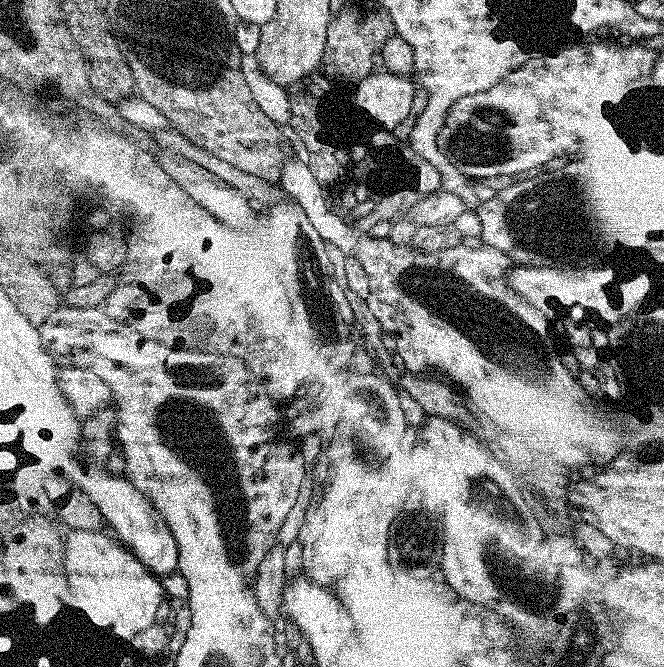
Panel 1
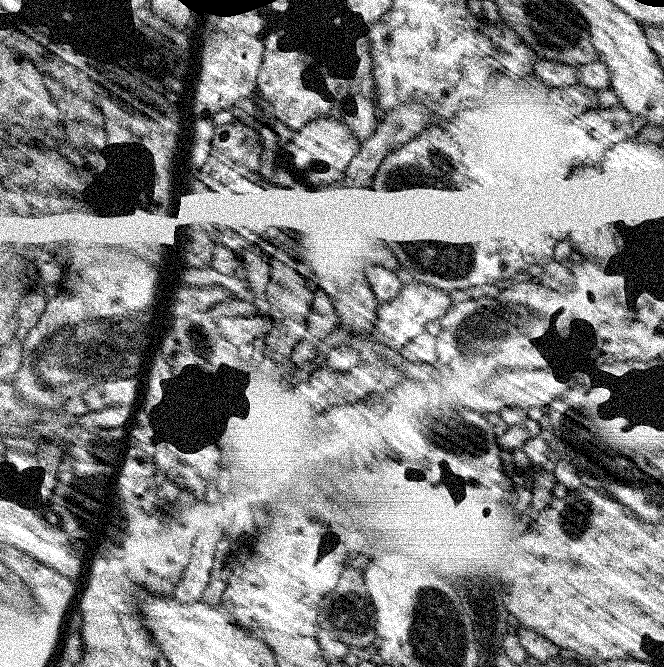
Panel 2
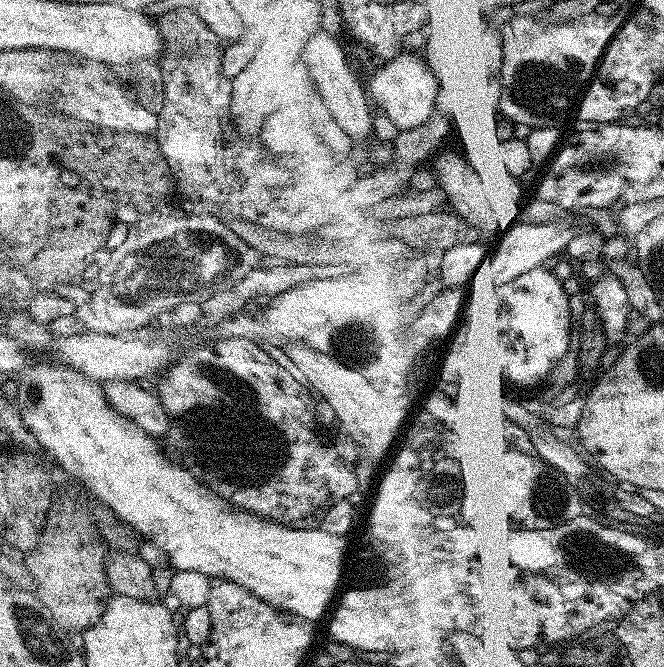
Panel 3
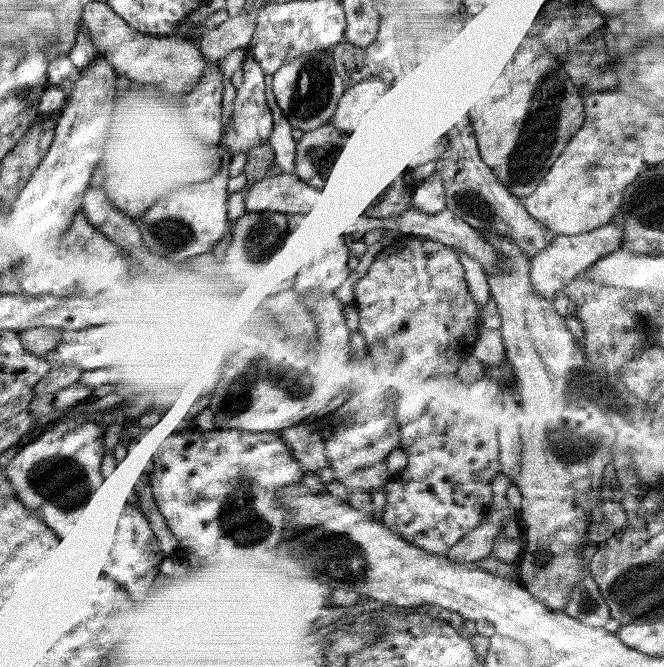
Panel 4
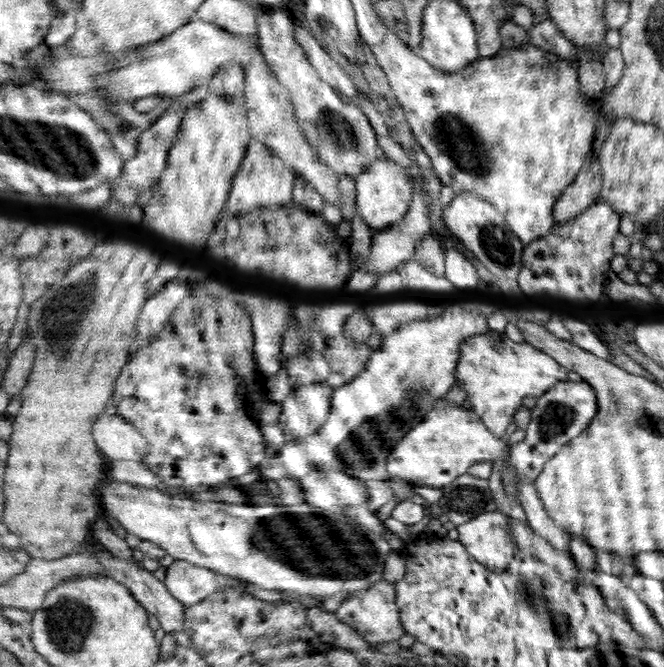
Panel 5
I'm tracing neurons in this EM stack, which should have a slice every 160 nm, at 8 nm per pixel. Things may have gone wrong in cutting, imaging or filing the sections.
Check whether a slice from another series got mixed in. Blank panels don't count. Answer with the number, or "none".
none

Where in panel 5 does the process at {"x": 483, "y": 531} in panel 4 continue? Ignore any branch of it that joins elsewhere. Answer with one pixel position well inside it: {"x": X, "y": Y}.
{"x": 119, "y": 439}

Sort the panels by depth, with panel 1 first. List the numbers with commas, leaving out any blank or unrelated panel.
1, 2, 3, 5, 4

